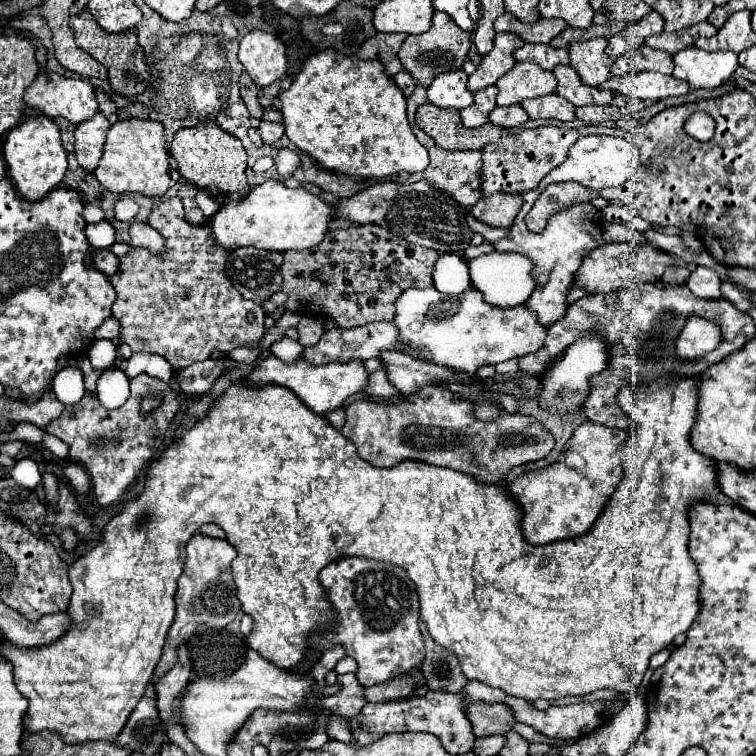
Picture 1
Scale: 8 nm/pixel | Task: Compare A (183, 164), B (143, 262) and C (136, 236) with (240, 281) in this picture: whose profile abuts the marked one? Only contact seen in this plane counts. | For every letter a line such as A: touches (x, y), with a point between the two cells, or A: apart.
A: apart
B: touches (234, 285)
C: apart

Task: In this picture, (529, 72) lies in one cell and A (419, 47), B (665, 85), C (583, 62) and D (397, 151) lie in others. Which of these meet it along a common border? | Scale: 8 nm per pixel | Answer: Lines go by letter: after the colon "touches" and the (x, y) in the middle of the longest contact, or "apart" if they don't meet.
A: apart
B: apart
C: apart
D: apart

